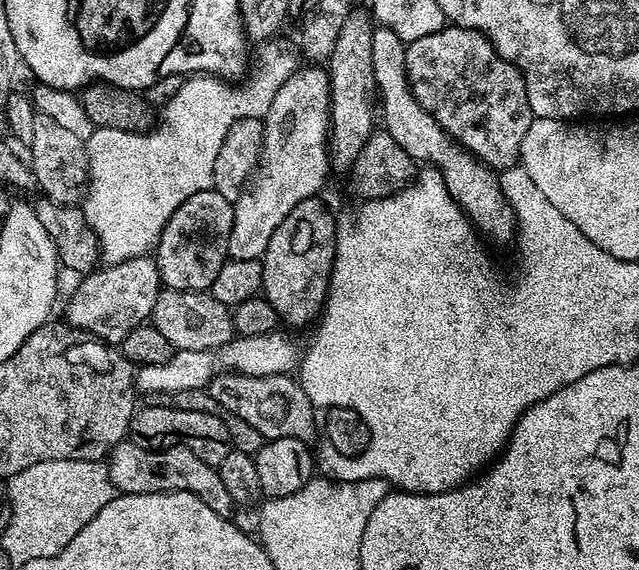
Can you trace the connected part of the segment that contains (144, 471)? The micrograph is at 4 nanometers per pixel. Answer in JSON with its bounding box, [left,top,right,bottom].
[106,441,234,517]

